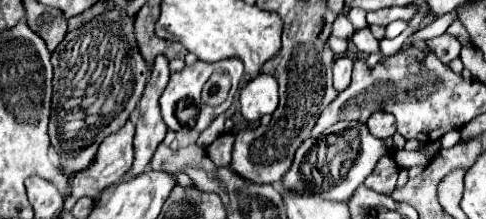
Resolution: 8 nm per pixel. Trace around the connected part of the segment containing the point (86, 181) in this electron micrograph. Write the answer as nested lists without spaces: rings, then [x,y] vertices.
[[[131,121],[119,133],[109,135],[101,143],[95,163],[73,177],[71,191],[87,191],[85,195],[97,197],[113,183],[119,183],[133,163],[133,135],[135,125]]]

